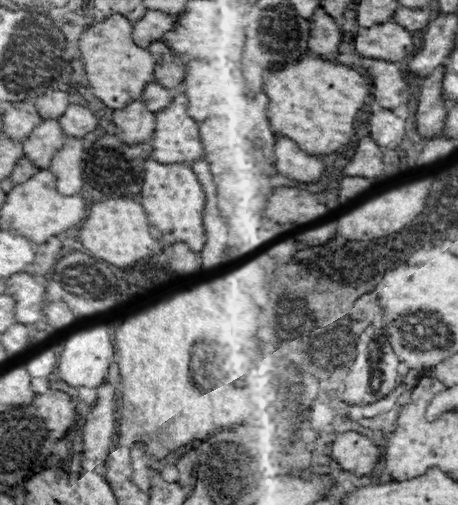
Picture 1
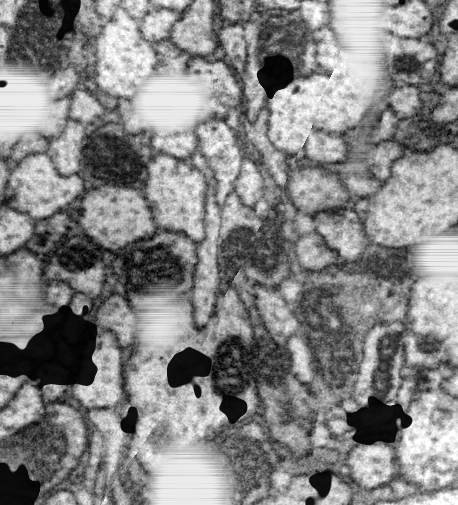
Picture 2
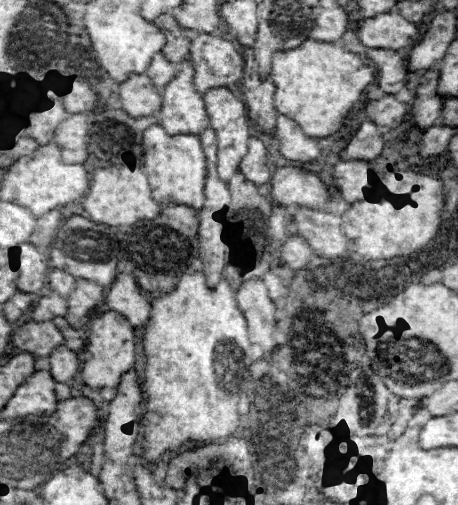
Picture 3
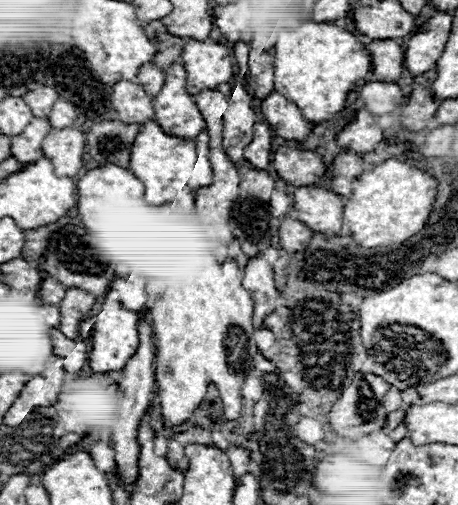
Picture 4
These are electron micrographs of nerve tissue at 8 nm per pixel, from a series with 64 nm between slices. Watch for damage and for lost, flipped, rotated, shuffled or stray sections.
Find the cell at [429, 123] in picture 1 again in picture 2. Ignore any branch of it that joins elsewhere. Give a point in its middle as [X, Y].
[455, 65]

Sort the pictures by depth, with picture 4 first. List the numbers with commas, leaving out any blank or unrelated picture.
4, 3, 1, 2

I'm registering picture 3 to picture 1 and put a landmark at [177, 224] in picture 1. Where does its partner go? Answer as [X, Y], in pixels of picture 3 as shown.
[181, 191]

